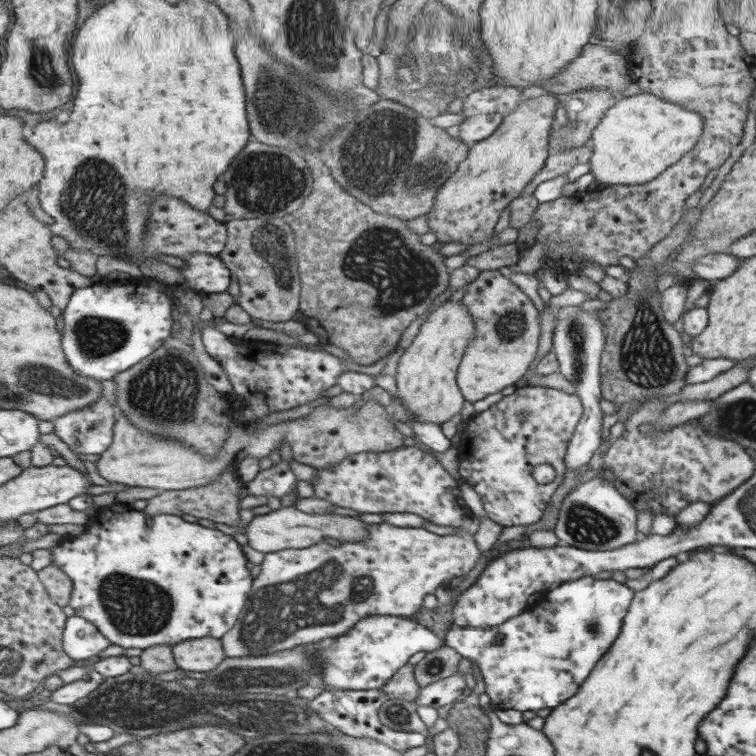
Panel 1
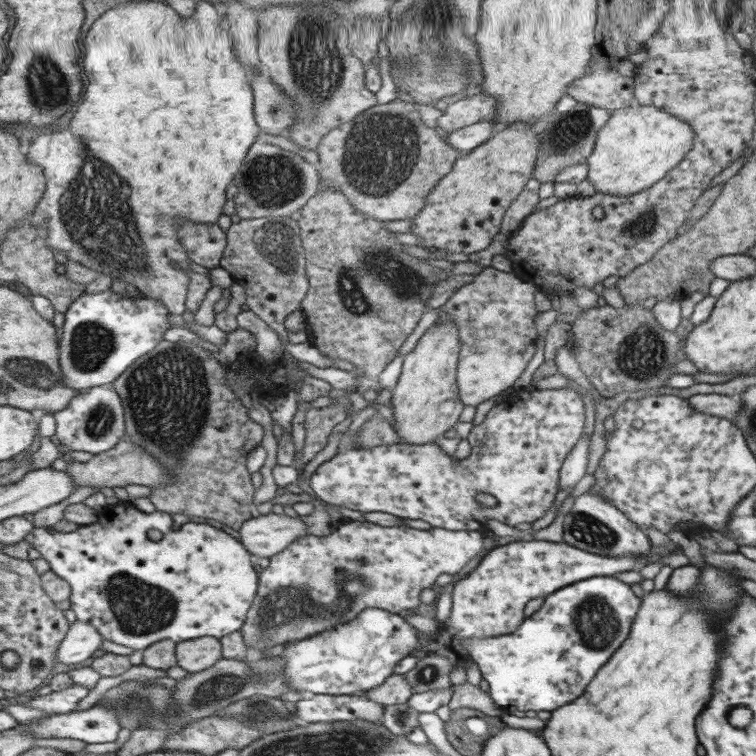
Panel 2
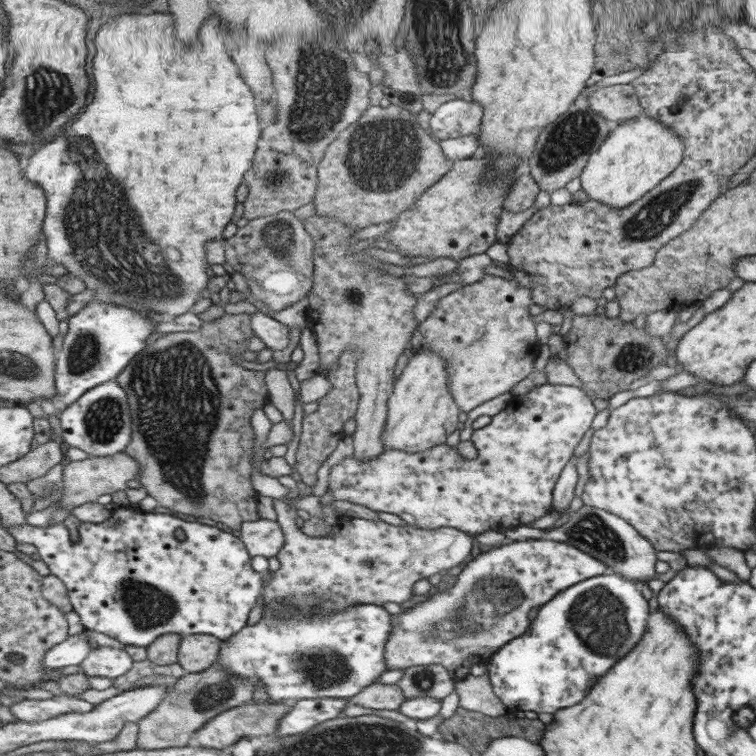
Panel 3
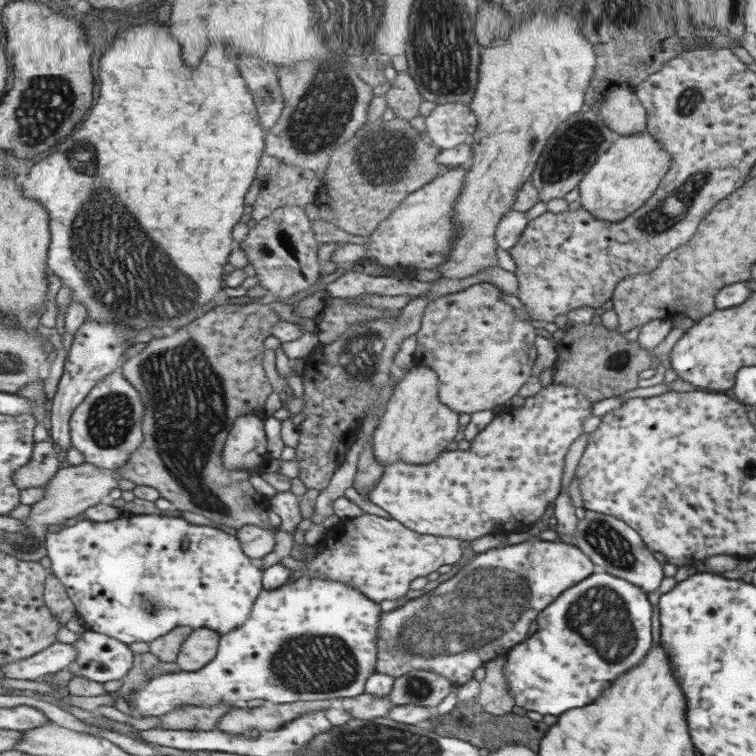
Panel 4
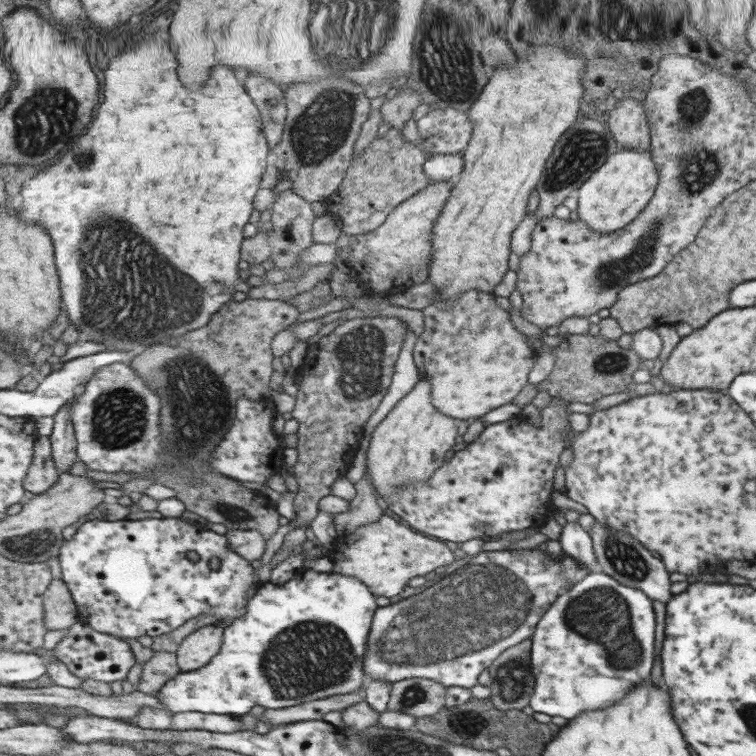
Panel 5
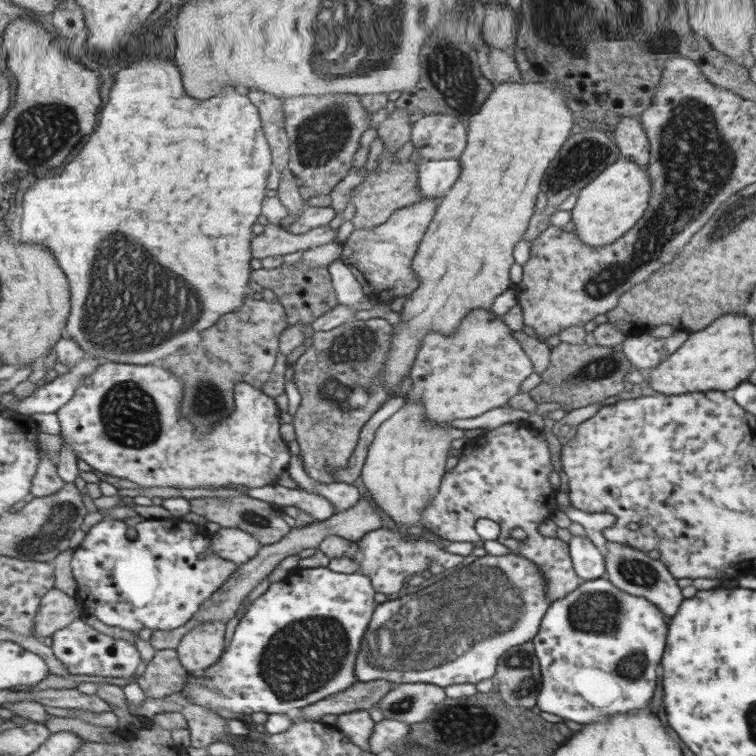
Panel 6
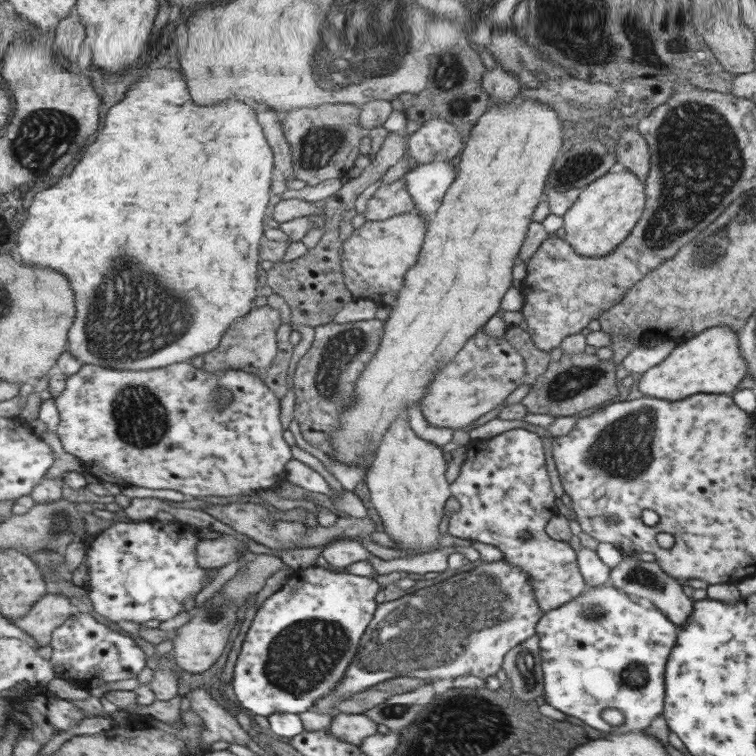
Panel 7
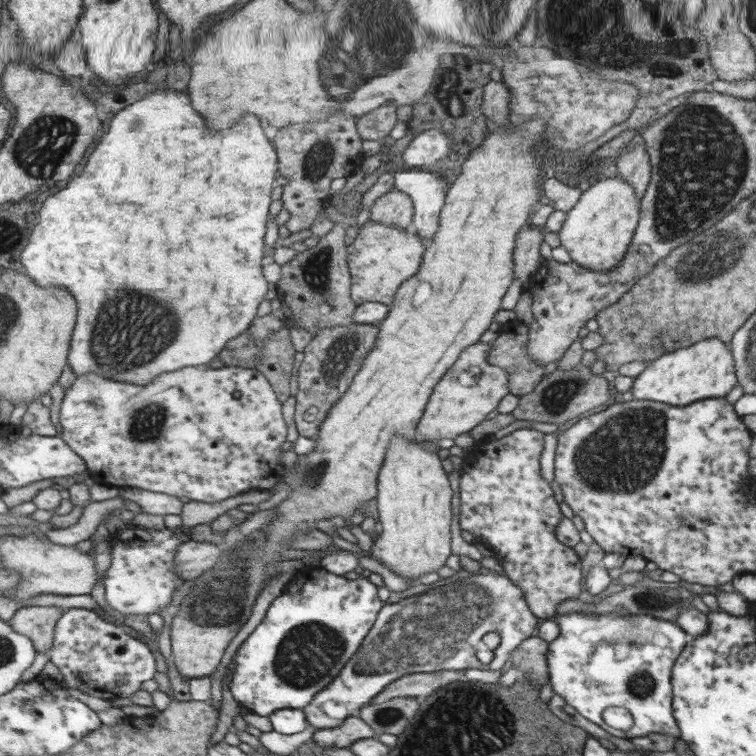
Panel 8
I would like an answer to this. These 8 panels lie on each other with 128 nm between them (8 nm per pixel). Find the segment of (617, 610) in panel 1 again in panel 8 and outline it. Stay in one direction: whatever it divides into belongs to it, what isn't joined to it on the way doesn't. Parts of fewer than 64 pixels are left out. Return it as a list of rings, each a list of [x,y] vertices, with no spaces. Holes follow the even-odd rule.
[[[574,611],[560,613],[552,617],[558,624],[560,633],[548,645],[548,672],[552,690],[564,698],[566,704],[576,709],[576,713],[598,725],[612,736],[630,740],[635,737],[646,737],[650,733],[666,733],[679,739],[680,729],[672,715],[671,672],[674,661],[682,653],[688,641],[694,637],[676,622],[662,622],[654,615],[632,614],[620,611],[608,613]],[[608,707],[622,707],[628,710],[634,719],[634,725],[627,731],[615,730],[607,726],[602,712]]]

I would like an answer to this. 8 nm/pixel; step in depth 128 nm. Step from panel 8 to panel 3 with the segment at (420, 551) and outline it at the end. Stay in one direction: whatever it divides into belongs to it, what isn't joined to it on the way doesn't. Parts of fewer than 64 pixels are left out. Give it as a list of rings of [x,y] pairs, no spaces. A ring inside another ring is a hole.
[[[431,349],[417,350],[409,359],[408,364],[402,370],[402,374],[396,380],[392,396],[388,400],[388,426],[385,427],[385,449],[401,449],[404,452],[416,453],[428,451],[432,447],[444,444],[448,434],[452,434],[458,426],[460,407],[453,399],[452,389],[449,388],[449,369],[445,358],[440,353]]]

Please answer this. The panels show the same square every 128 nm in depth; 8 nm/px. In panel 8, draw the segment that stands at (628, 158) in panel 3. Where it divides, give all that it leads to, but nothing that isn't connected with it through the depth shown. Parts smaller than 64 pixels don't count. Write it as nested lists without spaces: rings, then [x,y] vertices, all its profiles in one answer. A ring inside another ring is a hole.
[[[614,177],[592,183],[578,202],[566,213],[566,221],[558,234],[561,246],[572,261],[592,271],[610,271],[621,266],[622,256],[632,244],[634,228],[638,226],[640,199],[636,189],[625,178]]]

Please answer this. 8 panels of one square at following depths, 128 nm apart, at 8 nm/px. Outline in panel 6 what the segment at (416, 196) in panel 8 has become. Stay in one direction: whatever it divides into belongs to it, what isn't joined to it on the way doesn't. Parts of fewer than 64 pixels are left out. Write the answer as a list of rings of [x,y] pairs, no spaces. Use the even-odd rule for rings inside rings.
[[[459,159],[419,160],[422,198],[442,198],[460,176]]]

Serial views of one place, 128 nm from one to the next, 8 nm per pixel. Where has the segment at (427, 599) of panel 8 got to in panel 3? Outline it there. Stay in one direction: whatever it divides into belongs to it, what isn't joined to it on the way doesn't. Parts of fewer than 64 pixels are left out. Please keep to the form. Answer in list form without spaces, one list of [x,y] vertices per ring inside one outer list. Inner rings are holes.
[[[548,538],[511,541],[499,548],[484,551],[458,572],[450,590],[446,588],[394,616],[393,632],[385,647],[388,665],[390,669],[406,670],[411,666],[441,664],[456,680],[470,676],[470,672],[474,672],[474,664],[487,665],[506,643],[524,634],[530,623],[535,622],[534,612],[550,602],[560,590],[607,573],[608,566],[590,556],[590,553]]]

